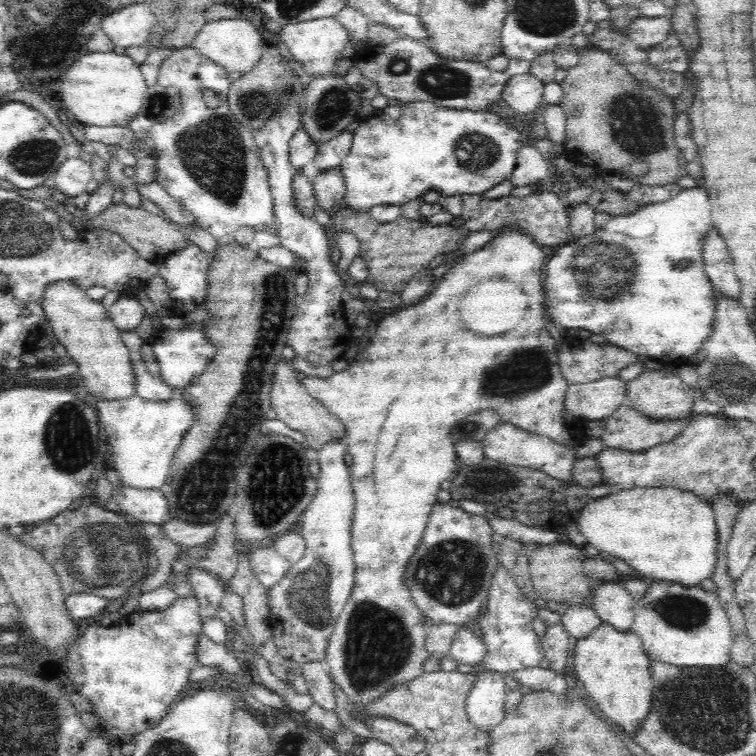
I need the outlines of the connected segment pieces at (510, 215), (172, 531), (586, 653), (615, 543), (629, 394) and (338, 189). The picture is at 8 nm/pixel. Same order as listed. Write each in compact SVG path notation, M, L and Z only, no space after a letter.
M532 192L523 198L514 198L511 195L500 196L497 199L488 199L481 194L460 194L463 198L463 210L461 218L464 220L463 228L467 232L478 232L478 230L490 230L496 232L504 226L517 226L526 230L530 236L543 248L550 251L556 244L567 247L573 236L568 230L569 208L563 205L556 193Z
M174 519L162 522L158 526L162 535L170 542L177 546L188 546L188 548L208 544L217 530L217 526L214 523L197 526L197 524Z
M602 623L600 626L596 626L594 630L591 630L590 634L586 634L584 638L573 641L570 657L572 658L572 664L574 664L577 680L580 680L584 688L586 688L589 699L596 702L600 706L600 710L603 710L611 721L620 724L626 734L632 735L634 730L638 729L646 714L648 714L653 694L651 660L643 649L638 634L631 629L616 630L612 625Z
M633 488L630 491L608 495L591 501L582 508L576 520L586 543L598 551L614 554L624 560L636 574L645 580L666 580L685 588L698 588L700 582L710 579L718 562L720 530L711 506L694 494L674 488Z
M665 369L648 370L626 385L624 404L655 421L679 421L685 419L692 414L694 403L693 389L678 376L675 376L674 373L668 373Z
M336 166L332 170L319 171L310 180L316 205L321 209L333 213L338 207L342 207L346 194L346 185L341 168Z

